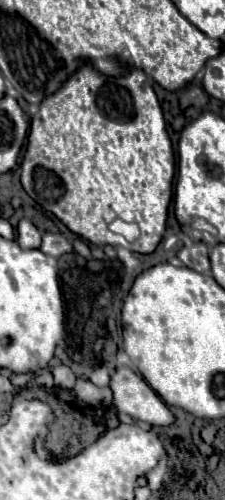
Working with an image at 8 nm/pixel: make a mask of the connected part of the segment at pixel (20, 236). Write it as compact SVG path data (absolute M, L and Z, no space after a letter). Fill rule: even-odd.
M22 219L16 227L16 241L24 247L24 249L38 249L40 247L40 231L28 221L28 219Z

